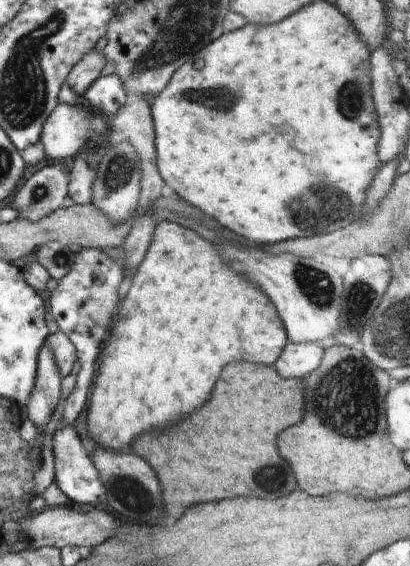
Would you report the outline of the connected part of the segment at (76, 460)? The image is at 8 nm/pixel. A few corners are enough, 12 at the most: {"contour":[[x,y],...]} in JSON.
{"contour":[[74,425],[52,436],[54,483],[72,506],[105,507],[105,488]]}

